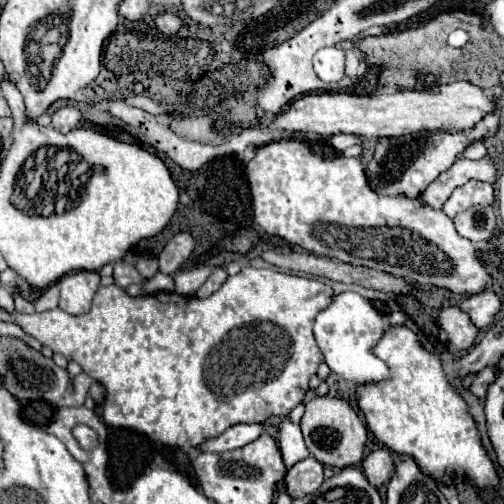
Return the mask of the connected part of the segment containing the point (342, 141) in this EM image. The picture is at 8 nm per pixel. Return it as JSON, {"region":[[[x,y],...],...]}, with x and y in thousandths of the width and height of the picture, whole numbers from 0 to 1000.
{"region":[[[683,264],[657,270],[651,282],[673,302],[704,286],[716,288],[716,278],[710,270]]]}

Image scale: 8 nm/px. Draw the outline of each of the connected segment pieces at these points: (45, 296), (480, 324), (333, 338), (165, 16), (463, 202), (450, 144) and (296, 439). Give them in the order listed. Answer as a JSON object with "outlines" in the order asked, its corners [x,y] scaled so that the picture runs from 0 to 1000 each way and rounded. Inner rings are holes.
{"outlines":[[[[99,565],[71,597],[71,617],[95,617],[95,613],[111,613],[111,609],[115,609],[115,569]]],[[[948,581],[940,589],[925,589],[909,609],[933,625],[948,653],[964,653],[976,645],[976,633],[992,613],[992,593],[984,581]]],[[[698,577],[667,585],[659,605],[635,617],[623,641],[623,669],[635,696],[643,700],[647,724],[659,732],[659,740],[687,752],[698,768],[750,760],[774,748],[770,724],[738,700],[738,688],[754,677],[762,657],[766,657],[766,645],[760,625],[734,597],[726,597],[718,585]]],[[[321,26],[306,38],[306,50],[325,65],[325,69],[341,69],[361,54],[361,42],[349,26]]],[[[933,355],[917,371],[905,371],[893,395],[881,403],[877,419],[901,435],[909,423],[937,415],[940,407],[976,407],[980,403],[980,371],[944,355]]],[[[976,224],[976,232],[960,232],[937,264],[817,264],[810,272],[774,272],[758,276],[742,300],[742,315],[726,331],[730,363],[754,383],[754,387],[810,387],[810,391],[833,391],[845,371],[869,355],[873,343],[897,331],[905,312],[933,288],[937,280],[960,276],[968,264],[980,268],[988,256],[988,224]]],[[[571,827],[560,831],[556,839],[556,863],[552,863],[552,887],[563,911],[563,923],[575,931],[579,923],[587,923],[591,915],[603,915],[607,907],[615,907],[603,871],[599,871],[599,855],[591,839],[579,839]]]]}

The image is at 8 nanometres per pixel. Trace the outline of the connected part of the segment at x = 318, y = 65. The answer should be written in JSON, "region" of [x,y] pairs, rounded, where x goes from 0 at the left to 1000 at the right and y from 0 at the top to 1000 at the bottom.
{"region":[[[643,93],[623,109],[623,141],[647,165],[667,165],[683,153],[683,101],[671,93]]]}

